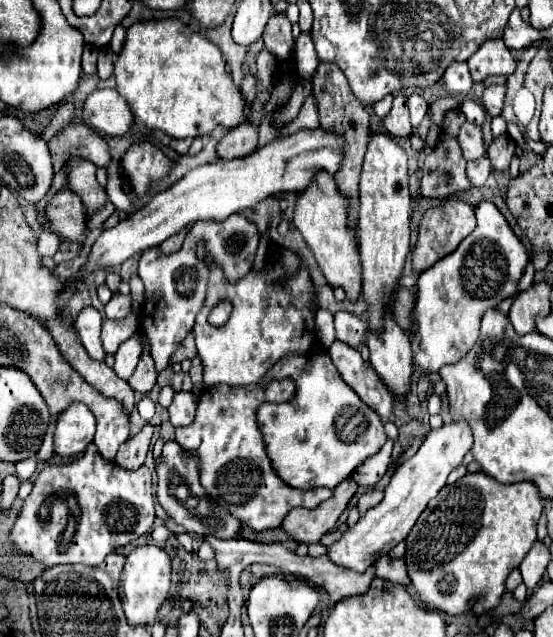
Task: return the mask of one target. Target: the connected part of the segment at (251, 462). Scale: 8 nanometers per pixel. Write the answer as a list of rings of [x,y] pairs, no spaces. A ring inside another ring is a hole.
[[[292,378],[270,380],[266,386],[258,386],[256,392],[238,390],[234,386],[212,386],[200,394],[196,418],[190,426],[176,428],[176,442],[186,450],[194,450],[200,456],[200,482],[226,512],[238,518],[254,532],[278,528],[284,516],[296,508],[316,508],[320,502],[332,496],[330,488],[290,488],[272,468],[262,438],[256,408],[266,402],[282,404],[296,394],[296,382]]]

